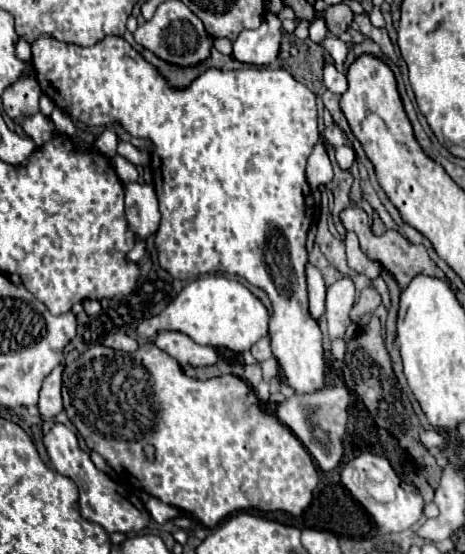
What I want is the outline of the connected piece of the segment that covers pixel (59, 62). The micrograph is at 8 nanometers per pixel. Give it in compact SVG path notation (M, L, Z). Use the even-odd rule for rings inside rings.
M105 36L101 42L97 42L91 48L67 44L67 42L57 42L55 38L39 38L33 46L33 66L35 66L35 76L43 88L43 92L63 110L67 112L75 122L81 122L85 126L105 126L109 122L119 122L125 126L125 130L133 136L139 138L149 138L153 142L153 158L151 158L151 170L153 170L153 184L155 192L159 198L159 208L161 208L161 226L155 236L155 246L157 246L157 256L161 268L165 268L173 278L177 280L191 280L207 272L227 272L227 274L237 274L245 278L249 284L263 288L269 294L269 300L273 304L273 316L269 322L269 332L273 334L273 354L279 360L281 372L287 378L287 384L295 390L295 394L311 394L317 390L323 390L325 384L325 358L323 358L323 336L319 330L319 324L313 322L307 306L307 284L305 284L305 264L307 264L307 232L313 220L313 196L311 188L305 178L305 166L307 158L319 140L319 128L317 128L317 104L315 104L315 94L301 82L297 82L287 70L281 68L245 68L245 70L217 70L211 68L207 70L201 78L197 78L187 90L173 90L167 86L167 82L161 78L161 74L141 58L137 50L131 48L127 40L121 36Z

